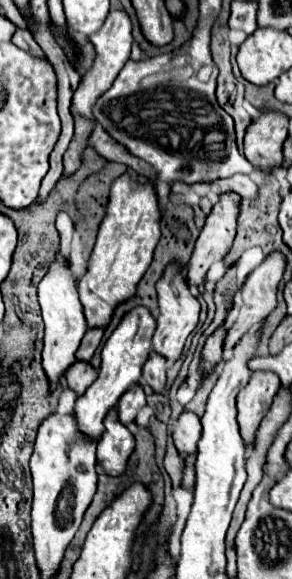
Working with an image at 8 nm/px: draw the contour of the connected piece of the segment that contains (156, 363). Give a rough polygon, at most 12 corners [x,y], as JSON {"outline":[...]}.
{"outline":[[150,352],[142,366],[142,380],[154,392],[166,384],[166,360]]}

